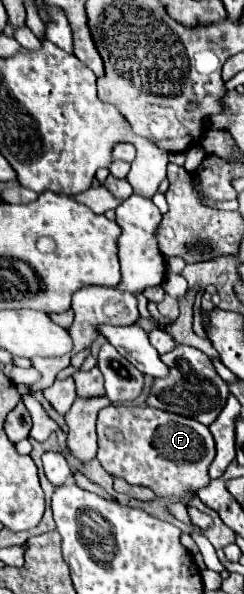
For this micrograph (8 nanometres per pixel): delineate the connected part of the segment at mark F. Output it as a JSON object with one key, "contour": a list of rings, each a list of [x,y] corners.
{"contour":[[[108,406],[98,414],[98,460],[104,470],[112,476],[124,478],[128,484],[146,486],[156,496],[162,498],[190,498],[194,492],[210,484],[208,468],[216,456],[216,444],[208,430],[208,426],[196,422],[194,418],[186,418],[180,414],[172,414],[168,410],[158,410],[150,406]]]}

